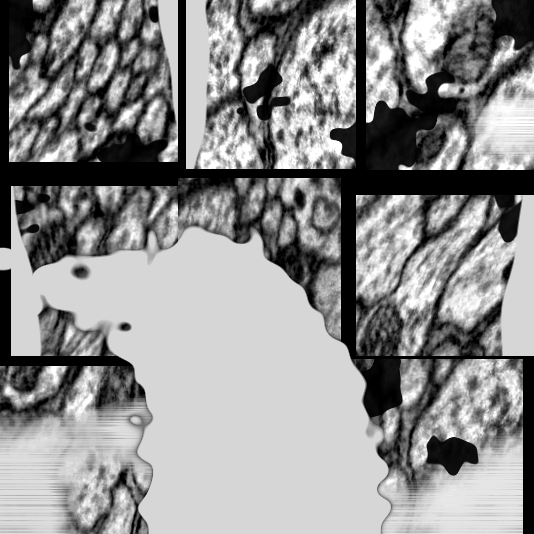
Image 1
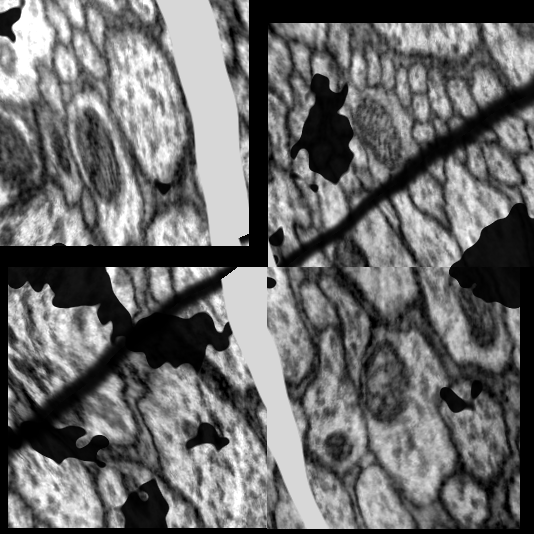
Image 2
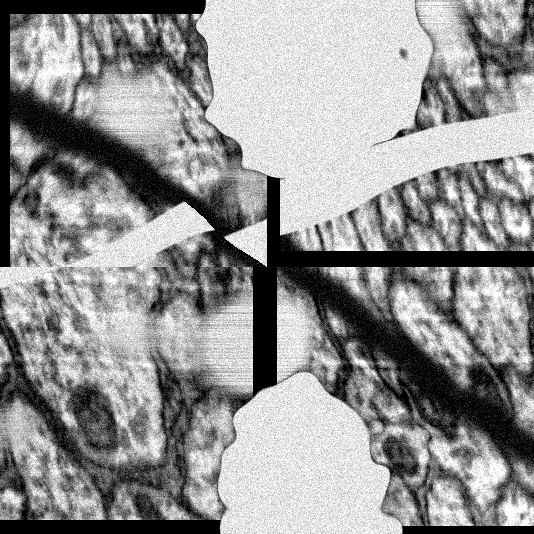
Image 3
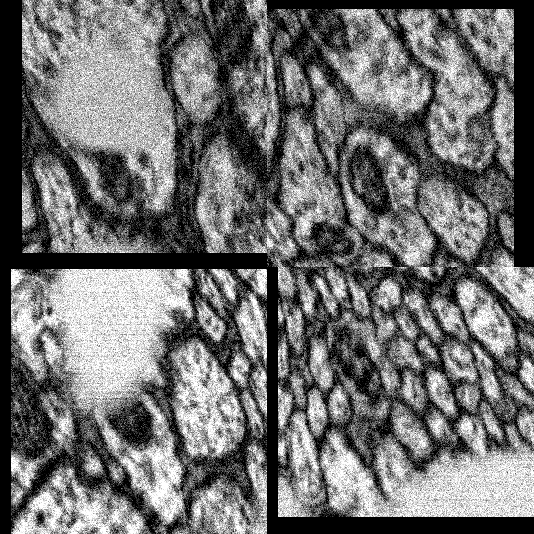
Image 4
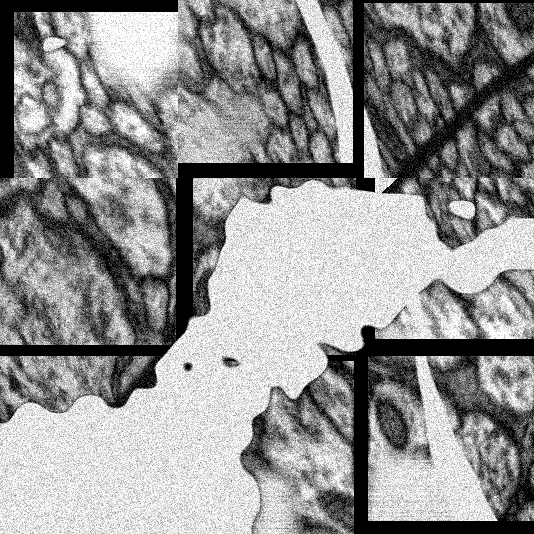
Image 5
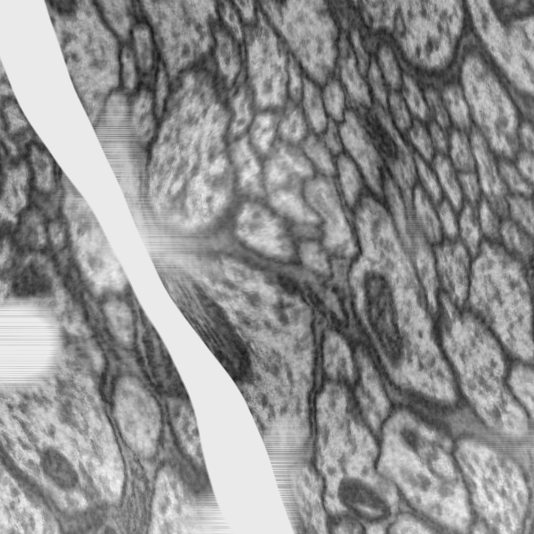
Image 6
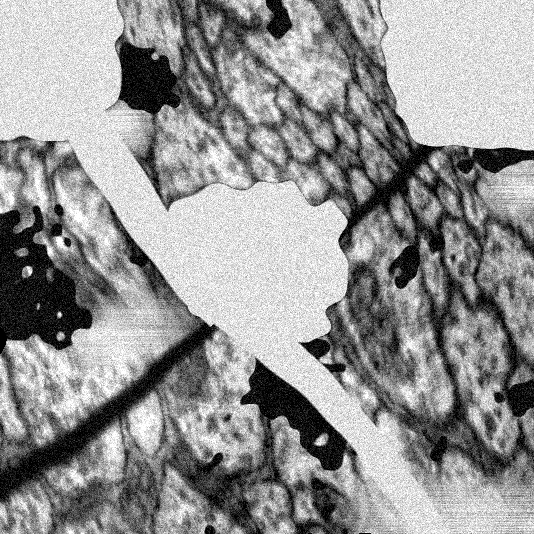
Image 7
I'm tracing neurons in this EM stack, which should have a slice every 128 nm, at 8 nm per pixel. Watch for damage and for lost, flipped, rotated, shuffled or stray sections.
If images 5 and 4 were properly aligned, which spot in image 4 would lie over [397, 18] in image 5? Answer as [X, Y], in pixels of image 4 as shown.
[377, 271]

